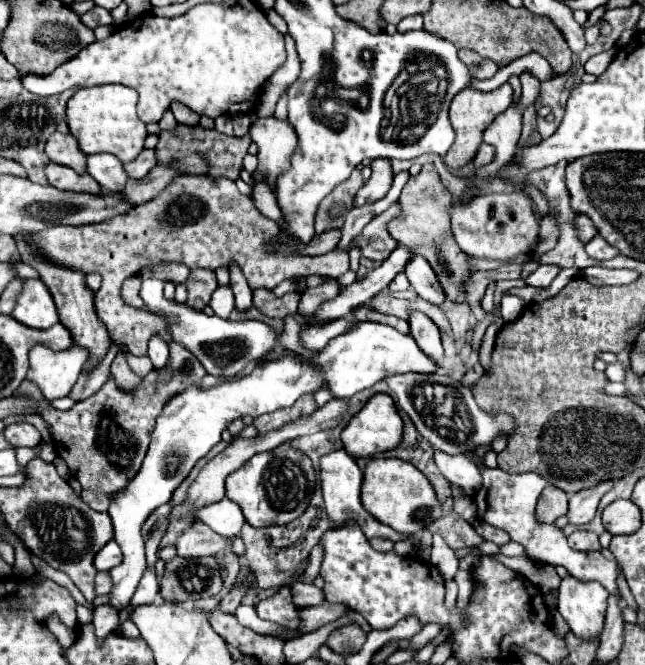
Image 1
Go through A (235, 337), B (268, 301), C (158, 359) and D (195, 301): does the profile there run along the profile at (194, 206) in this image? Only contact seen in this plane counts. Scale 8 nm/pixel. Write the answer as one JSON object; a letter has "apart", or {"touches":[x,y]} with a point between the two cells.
{"A":{"touches":[169,330]},"B":{"touches":[262,288]},"C":{"touches":[151,338]},"D":{"touches":[203,269]}}

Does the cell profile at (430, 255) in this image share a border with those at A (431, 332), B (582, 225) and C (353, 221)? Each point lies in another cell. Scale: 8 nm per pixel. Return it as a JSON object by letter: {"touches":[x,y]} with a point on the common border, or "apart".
{"A":"apart","B":"apart","C":{"touches":[402,188]}}

